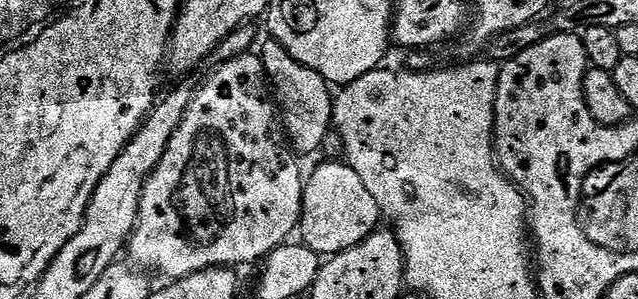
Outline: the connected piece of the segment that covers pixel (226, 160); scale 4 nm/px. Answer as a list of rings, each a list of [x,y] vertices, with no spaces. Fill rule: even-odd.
[[[255,53],[238,55],[235,59],[222,62],[219,67],[219,71],[213,72],[204,81],[203,88],[200,91],[198,88],[192,94],[189,109],[185,111],[185,117],[181,121],[177,133],[173,135],[173,141],[169,141],[169,149],[165,149],[165,157],[161,157],[157,169],[147,179],[139,206],[139,220],[135,223],[135,231],[131,235],[129,255],[131,251],[132,261],[130,260],[130,262],[144,272],[146,272],[145,270],[156,271],[157,274],[164,275],[164,280],[167,281],[187,279],[193,273],[207,271],[211,267],[239,269],[242,263],[257,262],[256,264],[258,264],[260,261],[266,260],[267,256],[274,253],[276,249],[284,246],[296,234],[299,219],[303,215],[303,184],[305,180],[298,172],[301,163],[287,140],[284,124],[277,114],[277,104],[273,98],[272,86],[268,82],[260,56]]]

